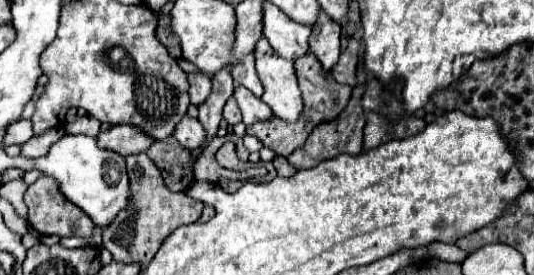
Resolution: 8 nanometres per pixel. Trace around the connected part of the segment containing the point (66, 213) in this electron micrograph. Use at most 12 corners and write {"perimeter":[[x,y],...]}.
{"perimeter":[[51,177],[25,191],[39,235],[91,239],[89,215],[59,195]]}

